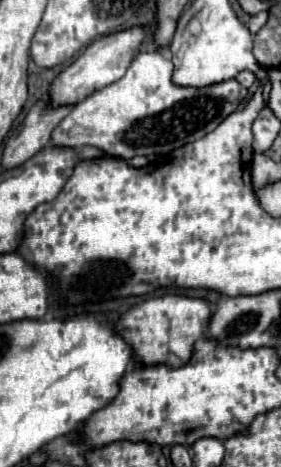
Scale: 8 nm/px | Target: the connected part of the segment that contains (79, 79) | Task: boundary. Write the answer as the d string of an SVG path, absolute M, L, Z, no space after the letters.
M129 28L125 32L109 34L109 36L95 40L91 46L87 46L87 50L71 66L67 66L59 76L55 76L55 80L49 86L49 106L57 108L57 106L79 104L89 94L119 80L125 74L125 70L129 68L131 60L137 56L143 36L145 36L143 28Z

